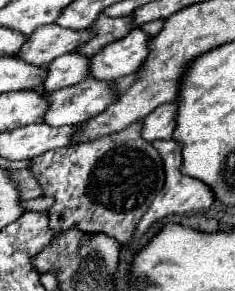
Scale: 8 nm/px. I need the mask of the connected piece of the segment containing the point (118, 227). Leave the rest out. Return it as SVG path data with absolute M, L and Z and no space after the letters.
M143 121L131 123L131 127L125 127L115 135L107 135L103 139L77 143L61 149L51 149L33 159L31 171L39 179L43 187L43 195L55 197L55 205L51 207L51 215L49 215L49 225L55 235L59 235L65 229L77 227L83 233L111 235L113 239L117 239L119 245L129 243L139 219L145 215L151 201L155 199L155 195L159 195L165 183L163 159L159 159L155 147L141 137L141 125Z

